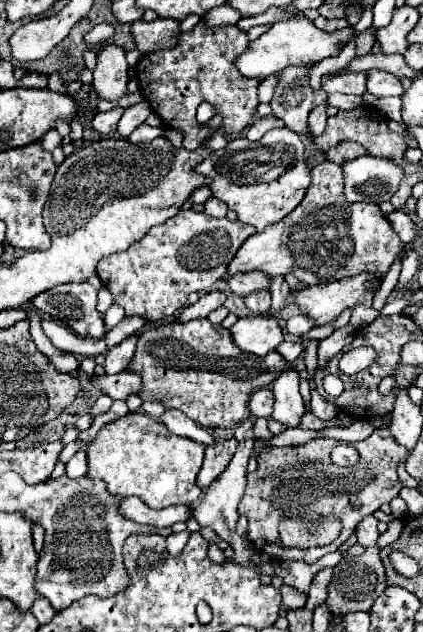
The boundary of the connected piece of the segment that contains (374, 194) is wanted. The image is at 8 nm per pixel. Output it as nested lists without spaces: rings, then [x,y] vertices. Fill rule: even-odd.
[[[371,155],[345,161],[341,169],[345,177],[345,199],[349,203],[389,201],[401,179],[401,169],[393,161]]]

